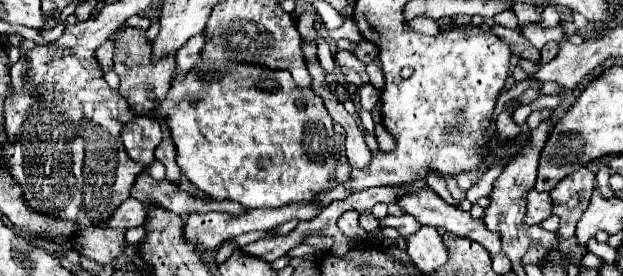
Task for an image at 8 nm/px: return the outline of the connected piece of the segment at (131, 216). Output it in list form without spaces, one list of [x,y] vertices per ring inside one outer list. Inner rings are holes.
[[[128,198],[112,216],[112,220],[108,222],[110,228],[136,228],[142,226],[144,220],[148,220],[148,210],[146,206],[136,200],[136,198]]]

